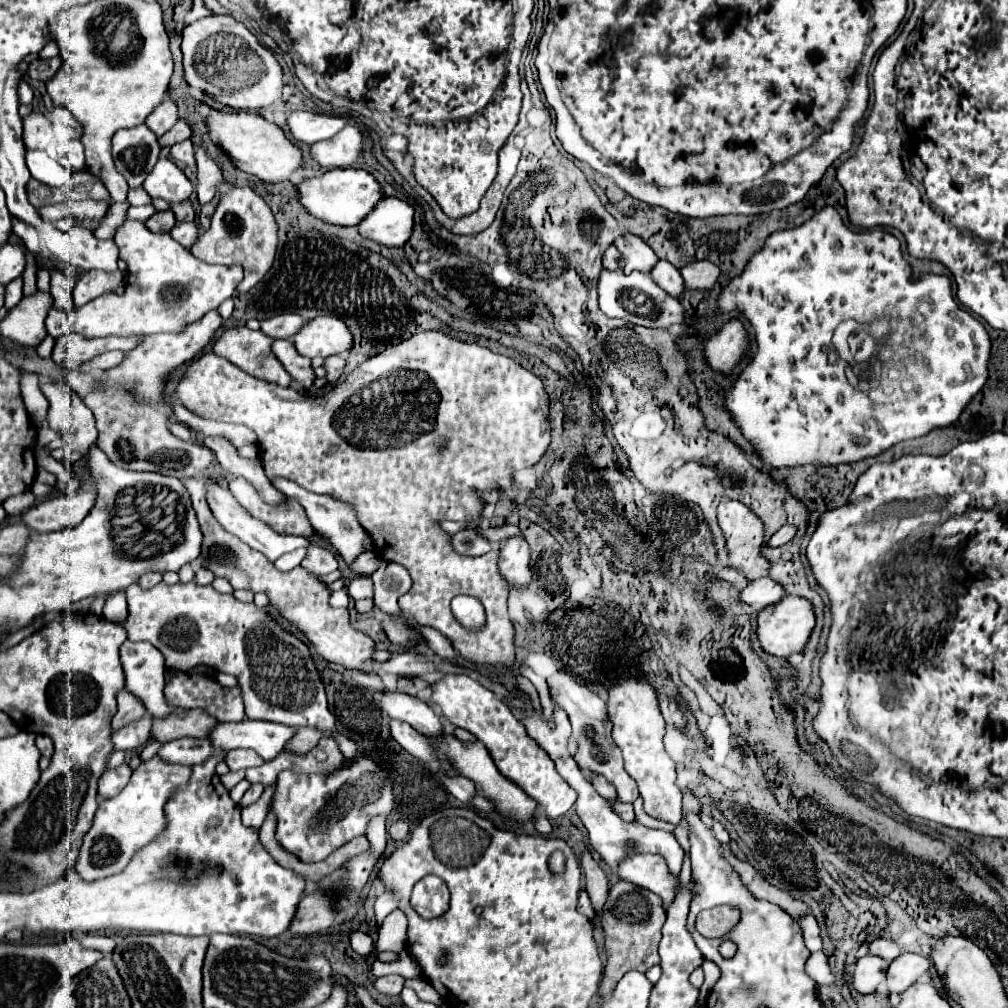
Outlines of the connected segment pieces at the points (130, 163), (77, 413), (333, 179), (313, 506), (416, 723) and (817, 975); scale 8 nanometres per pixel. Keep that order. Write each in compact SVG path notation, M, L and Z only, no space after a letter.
M147 125L119 129L113 137L113 159L117 171L127 179L129 187L143 185L149 171L159 161L161 145Z
M41 381L39 387L51 405L47 415L49 427L63 433L63 441L71 451L87 453L97 441L97 427L91 409L67 387L67 383Z
M333 169L323 173L317 179L307 179L305 183L299 185L301 191L301 205L315 217L319 217L325 223L333 223L333 225L359 225L359 221L363 221L373 207L377 207L383 199L383 187L379 185L379 181L363 171L363 169Z
M275 479L273 487L277 487L281 493L295 497L303 507L305 513L313 525L313 529L317 531L319 537L323 537L339 555L341 559L351 565L355 563L355 559L365 553L365 529L361 527L361 523L357 521L357 513L353 513L351 505L345 505L345 501L337 501L337 497L329 497L329 495L317 495L317 493L309 493L305 489L301 489L297 483L287 481L287 479Z
M375 693L375 703L389 713L389 717L409 723L413 729L421 731L427 739L441 737L445 727L439 715L421 699L403 693Z
M811 953L807 961L807 973L819 985L835 985L835 977L833 977L833 971L831 971L831 965L825 953Z

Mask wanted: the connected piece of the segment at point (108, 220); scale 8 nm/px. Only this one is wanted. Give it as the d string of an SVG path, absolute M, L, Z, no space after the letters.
M123 201L123 203L111 203L107 215L101 219L99 227L95 229L95 237L97 239L111 239L115 235L115 229L123 223L123 219L127 215L127 209L129 209L127 201Z

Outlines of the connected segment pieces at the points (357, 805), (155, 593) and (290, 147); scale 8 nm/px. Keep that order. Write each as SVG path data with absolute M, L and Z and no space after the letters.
M357 757L353 761L343 761L343 765L329 773L295 773L295 771L281 771L277 777L277 789L269 803L269 811L277 819L277 841L285 851L293 853L297 859L313 863L327 859L333 849L339 849L339 845L349 843L355 837L361 837L367 833L367 827L373 817L389 817L393 809L397 807L393 799L393 791L387 787L387 771L383 771L373 759L369 757Z
M195 581L189 583L159 583L151 589L141 589L137 583L125 589L127 603L129 603L129 617L119 625L127 631L131 641L149 641L155 645L163 657L165 667L169 671L189 671L193 667L205 665L219 673L229 673L237 677L239 689L243 691L245 701L245 715L249 719L273 721L291 727L319 727L321 731L331 731L335 727L335 717L327 709L327 695L325 685L319 677L319 669L311 657L307 643L299 637L283 629L267 611L267 607L257 607L255 603L241 603L233 595L223 595L213 589L213 585L197 585Z
M213 111L207 117L207 125L213 143L219 143L231 157L231 161L249 175L255 175L267 183L285 183L291 179L295 171L303 169L301 149L285 137L281 127L265 121L261 115L253 111L235 111L235 113Z

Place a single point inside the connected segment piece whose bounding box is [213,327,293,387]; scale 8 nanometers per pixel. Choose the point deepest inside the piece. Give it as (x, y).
(250, 350)

